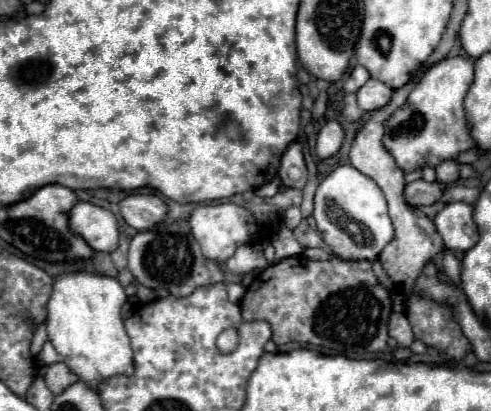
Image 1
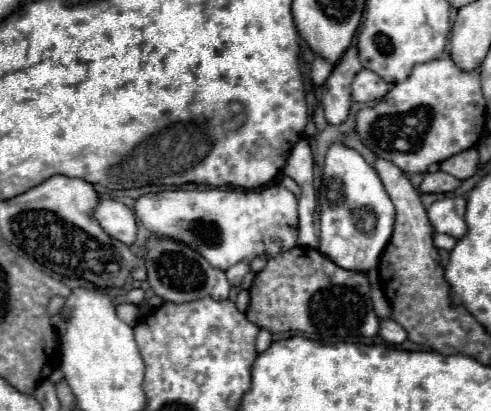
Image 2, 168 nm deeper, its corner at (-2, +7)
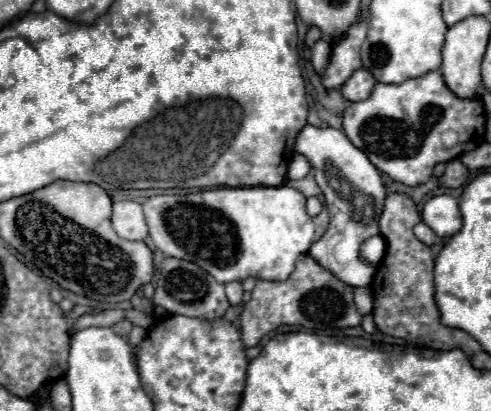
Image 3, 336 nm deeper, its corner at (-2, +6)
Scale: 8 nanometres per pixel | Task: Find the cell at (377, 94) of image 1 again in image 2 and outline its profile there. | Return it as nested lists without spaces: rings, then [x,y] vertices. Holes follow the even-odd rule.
[[[366,68],[360,70],[352,82],[352,98],[356,102],[380,100],[388,90],[390,90],[390,84]]]

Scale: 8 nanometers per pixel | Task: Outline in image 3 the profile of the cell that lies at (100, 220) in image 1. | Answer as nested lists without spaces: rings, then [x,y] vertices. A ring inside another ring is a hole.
[[[118,201],[112,205],[112,229],[118,237],[128,241],[142,241],[148,237],[148,227],[142,207],[134,201]]]

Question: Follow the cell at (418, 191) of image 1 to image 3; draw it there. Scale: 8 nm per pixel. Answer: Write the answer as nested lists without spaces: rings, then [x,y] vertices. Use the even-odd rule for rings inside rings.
[[[452,159],[446,163],[446,171],[440,177],[440,185],[448,187],[448,189],[456,189],[456,187],[464,185],[466,179],[468,179],[468,169],[458,159]]]

